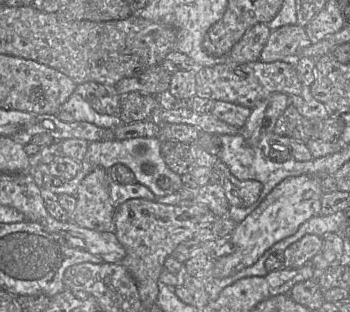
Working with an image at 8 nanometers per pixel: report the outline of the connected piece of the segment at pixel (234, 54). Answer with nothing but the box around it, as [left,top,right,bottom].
[228,23,270,64]

